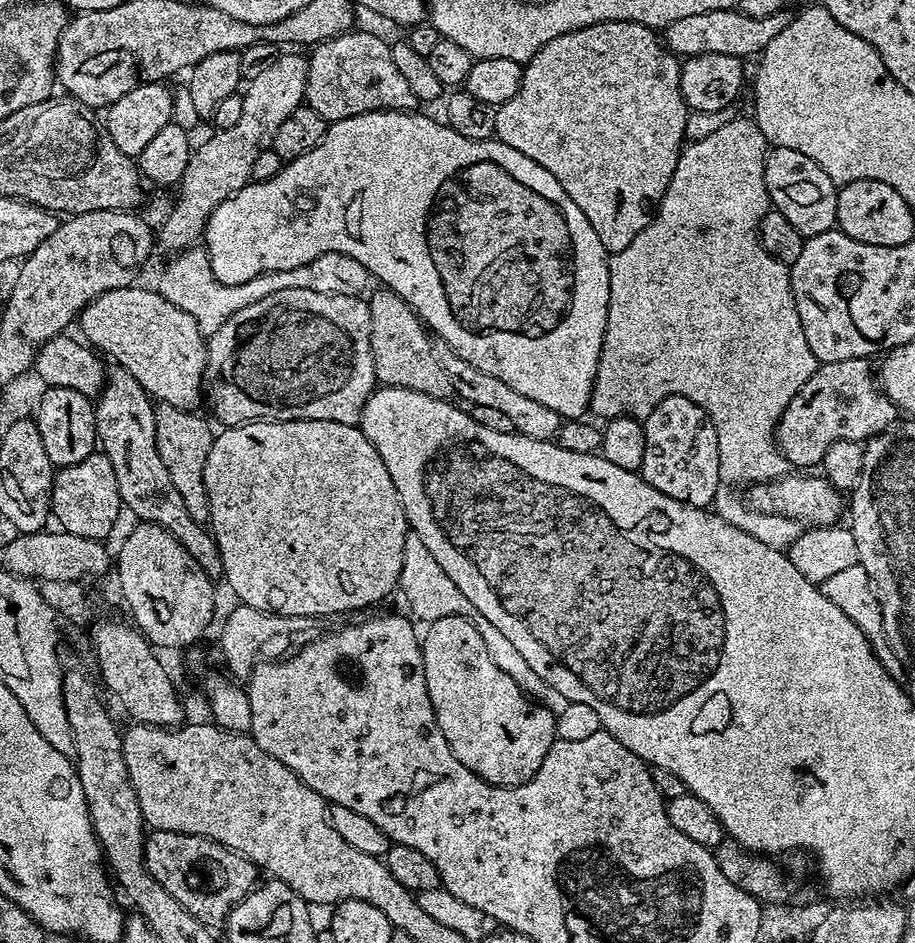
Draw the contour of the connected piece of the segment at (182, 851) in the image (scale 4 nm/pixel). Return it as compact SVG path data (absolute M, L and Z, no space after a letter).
M170 830L149 831L144 841L144 858L152 876L199 924L215 926L219 920L220 923L227 921L232 907L245 900L258 884L256 881L258 865L254 861L208 836L195 836L190 832L171 832Z

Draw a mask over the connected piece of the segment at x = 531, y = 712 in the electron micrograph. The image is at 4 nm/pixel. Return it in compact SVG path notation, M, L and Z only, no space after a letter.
M447 616L446 618L438 618L437 620L431 621L431 623L427 625L427 628L428 633L423 633L422 636L426 690L430 694L430 706L434 710L434 718L444 733L450 750L452 752L464 752L464 760L488 760L488 752L528 752L528 760L536 760L536 752L548 752L549 743L556 739L555 715L548 708L529 699L525 692L516 685L514 678L510 678L510 674L506 674L502 670L498 670L498 666L494 666L494 662L482 642L482 636L480 631L476 629L475 623L467 620L465 616Z

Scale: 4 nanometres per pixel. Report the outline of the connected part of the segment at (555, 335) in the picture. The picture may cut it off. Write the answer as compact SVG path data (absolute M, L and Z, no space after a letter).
M367 112L329 123L328 131L318 146L297 160L287 161L280 172L269 180L250 182L232 196L227 196L213 209L202 233L202 244L214 278L223 284L241 284L250 282L250 278L258 278L264 272L307 268L314 258L327 252L350 254L350 258L358 258L358 262L362 262L362 266L366 266L368 273L375 279L377 276L383 287L398 293L420 320L433 333L436 331L447 347L466 358L470 366L486 370L486 374L506 382L506 386L518 390L518 394L526 394L526 398L548 406L562 418L583 417L583 412L587 413L592 403L592 387L606 334L610 302L610 278L607 276L610 253L604 249L602 242L598 242L598 234L594 234L594 226L586 222L586 214L574 206L574 198L570 198L566 190L562 190L558 178L554 178L550 170L538 166L534 158L518 154L514 146L506 146L495 138L462 138L462 134L449 128L447 123L420 115L409 112Z

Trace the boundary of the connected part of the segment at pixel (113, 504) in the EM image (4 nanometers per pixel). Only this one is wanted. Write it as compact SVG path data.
M102 454L87 456L77 464L63 465L52 478L52 511L59 527L70 534L108 538L116 519L122 513L118 478L114 474L114 466L110 466L110 458Z

